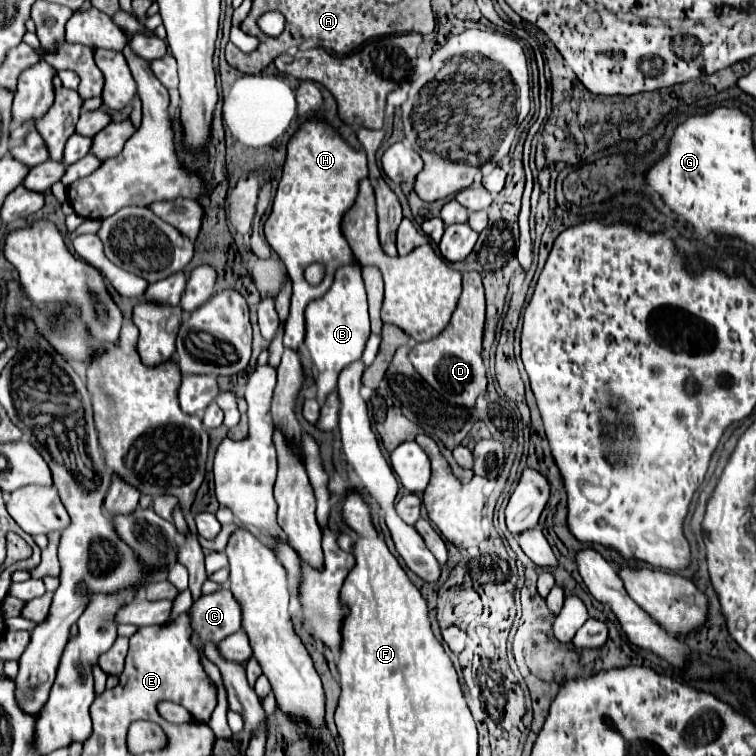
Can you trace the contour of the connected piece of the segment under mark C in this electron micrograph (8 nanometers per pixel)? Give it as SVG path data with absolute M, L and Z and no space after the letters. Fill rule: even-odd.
M222 589L202 595L190 609L190 621L194 627L192 643L200 651L204 639L222 641L242 629L242 607L228 589Z

